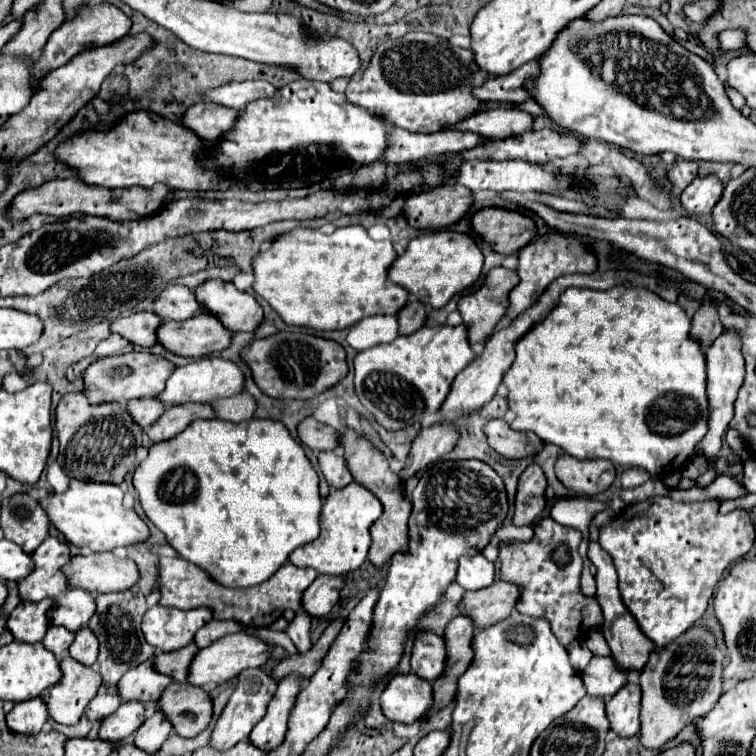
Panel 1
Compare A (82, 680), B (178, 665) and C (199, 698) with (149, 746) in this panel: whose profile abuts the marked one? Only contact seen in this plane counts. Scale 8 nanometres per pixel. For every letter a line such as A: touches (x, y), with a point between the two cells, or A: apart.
A: apart
B: apart
C: touches (166, 717)

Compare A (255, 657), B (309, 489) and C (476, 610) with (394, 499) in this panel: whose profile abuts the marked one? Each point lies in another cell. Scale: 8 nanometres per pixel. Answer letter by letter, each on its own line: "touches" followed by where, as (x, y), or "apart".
A: apart
B: apart
C: apart

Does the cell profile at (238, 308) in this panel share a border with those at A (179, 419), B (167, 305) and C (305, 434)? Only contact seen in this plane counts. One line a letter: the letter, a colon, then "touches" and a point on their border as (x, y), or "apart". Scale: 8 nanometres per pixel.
A: apart
B: touches (197, 299)
C: apart

